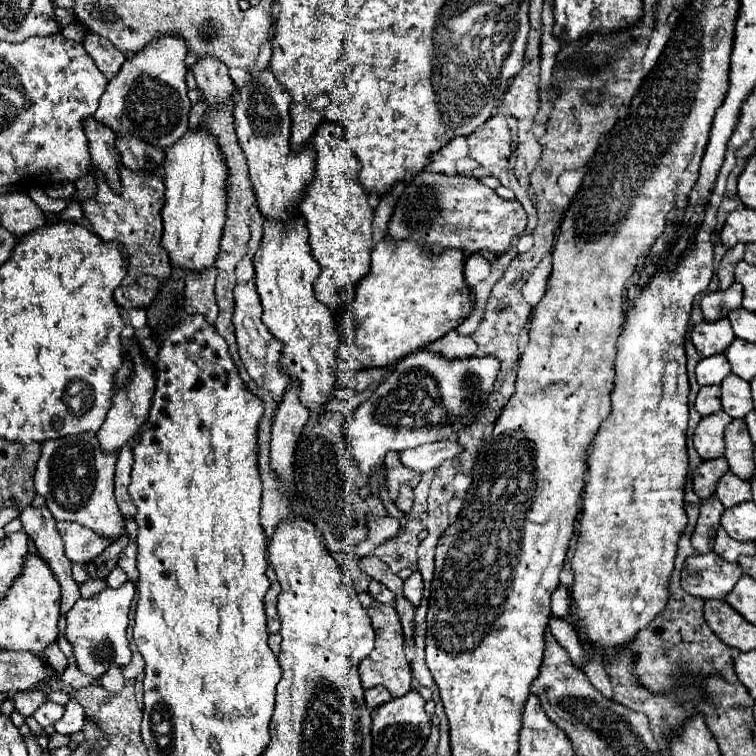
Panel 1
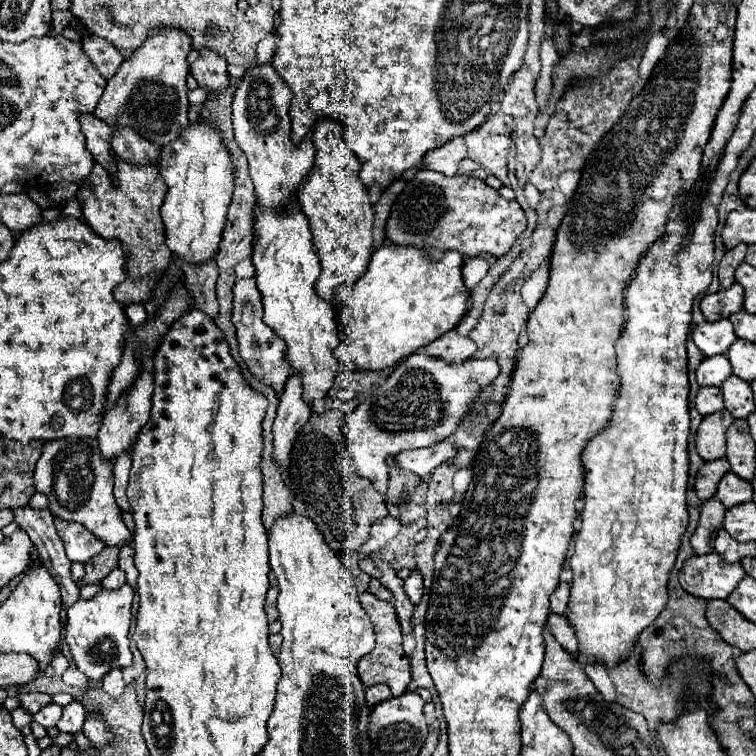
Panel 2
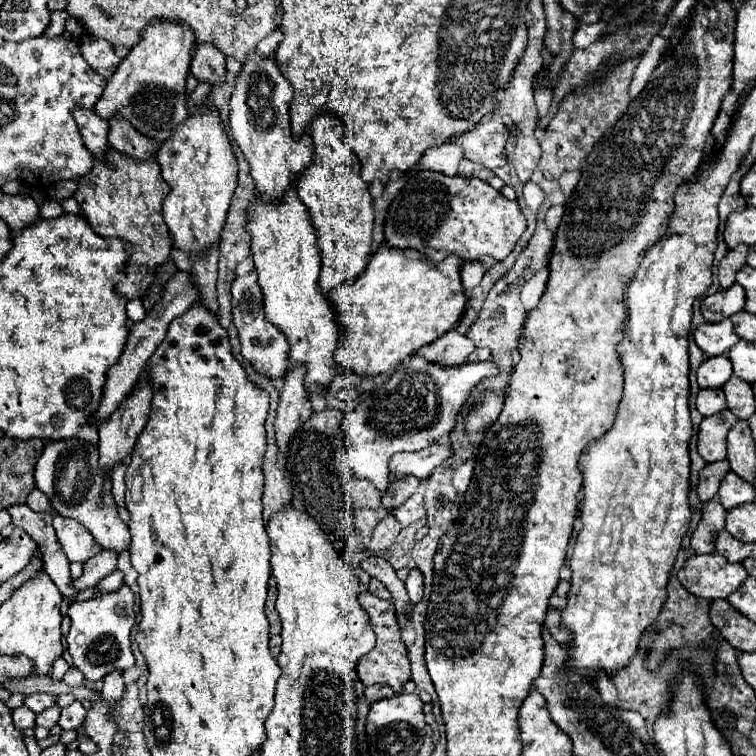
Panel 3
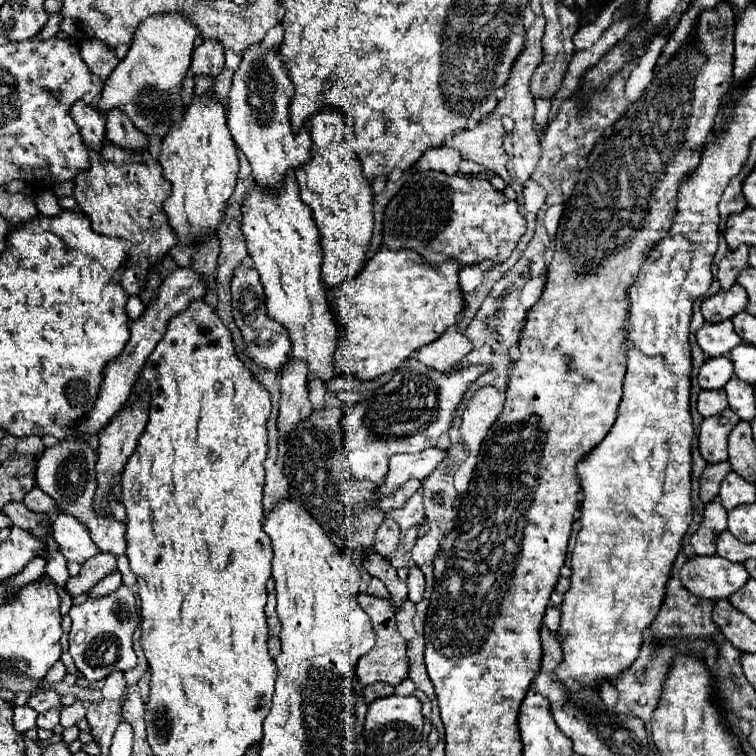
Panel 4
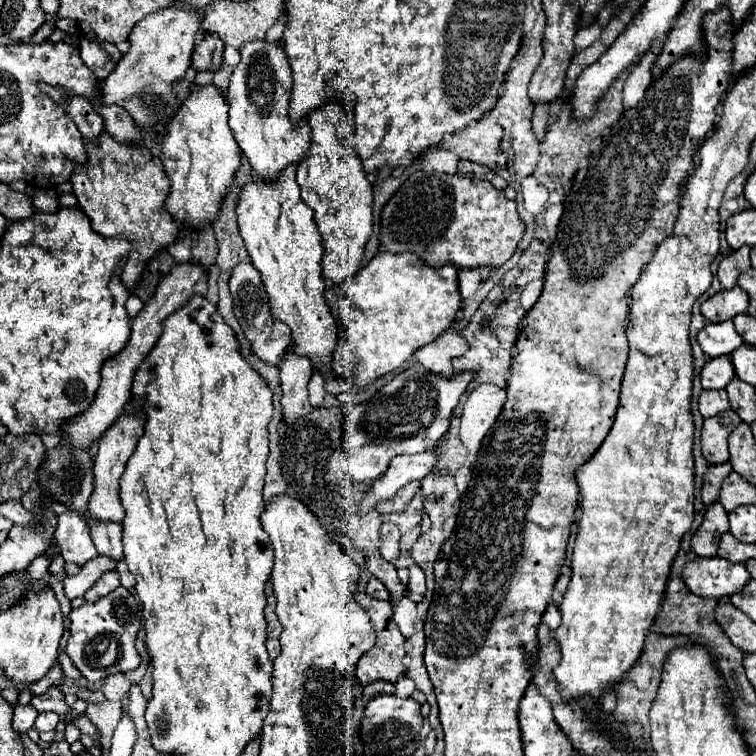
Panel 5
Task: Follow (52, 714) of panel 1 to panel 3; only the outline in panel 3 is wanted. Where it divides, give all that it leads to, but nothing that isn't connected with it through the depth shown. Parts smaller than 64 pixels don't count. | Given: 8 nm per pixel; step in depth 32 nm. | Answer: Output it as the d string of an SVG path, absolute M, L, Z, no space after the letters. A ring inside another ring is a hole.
M54 704L52 708L46 708L44 712L36 714L36 724L38 726L44 726L46 730L50 730L52 726L58 724L58 718L60 718L60 706Z

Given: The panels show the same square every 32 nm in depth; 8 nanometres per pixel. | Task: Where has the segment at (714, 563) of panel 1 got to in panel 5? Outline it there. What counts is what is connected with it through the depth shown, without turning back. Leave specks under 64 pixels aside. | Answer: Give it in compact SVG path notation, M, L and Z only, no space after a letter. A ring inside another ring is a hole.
M694 558L682 568L682 580L688 590L702 598L722 598L740 592L750 580L744 564L732 564L724 558Z

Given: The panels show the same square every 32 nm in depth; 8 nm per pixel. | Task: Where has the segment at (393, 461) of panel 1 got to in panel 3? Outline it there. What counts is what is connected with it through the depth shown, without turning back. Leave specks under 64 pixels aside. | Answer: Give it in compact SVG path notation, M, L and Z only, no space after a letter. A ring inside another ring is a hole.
M404 476L404 480L396 480L396 484L388 486L386 494L382 496L382 504L386 508L398 508L402 506L418 488L420 480L416 476Z

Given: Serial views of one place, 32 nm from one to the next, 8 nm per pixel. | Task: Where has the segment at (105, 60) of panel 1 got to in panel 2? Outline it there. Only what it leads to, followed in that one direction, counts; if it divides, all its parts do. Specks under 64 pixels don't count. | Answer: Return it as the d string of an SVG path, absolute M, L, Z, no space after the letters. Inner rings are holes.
M86 34L82 38L82 48L104 78L112 78L124 62L122 54L112 44L108 44L108 40L96 34Z

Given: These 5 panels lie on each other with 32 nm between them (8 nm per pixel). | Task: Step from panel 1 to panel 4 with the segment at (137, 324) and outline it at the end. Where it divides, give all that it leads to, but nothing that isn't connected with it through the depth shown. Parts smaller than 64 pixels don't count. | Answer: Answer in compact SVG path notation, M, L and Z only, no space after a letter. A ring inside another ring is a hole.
M132 296L132 298L128 300L128 304L126 304L126 312L128 312L130 320L136 320L136 318L142 316L142 312L144 312L144 304L140 302L138 296Z

